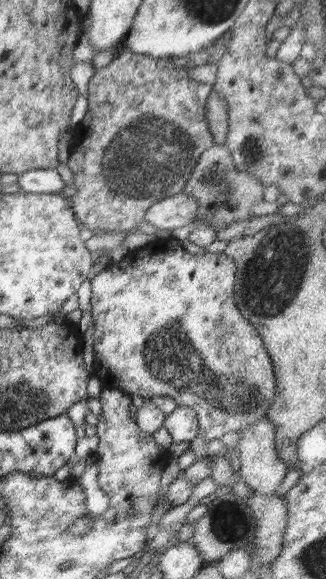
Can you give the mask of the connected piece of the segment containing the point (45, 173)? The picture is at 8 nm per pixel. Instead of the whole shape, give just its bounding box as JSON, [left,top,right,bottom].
[18,169,65,194]

